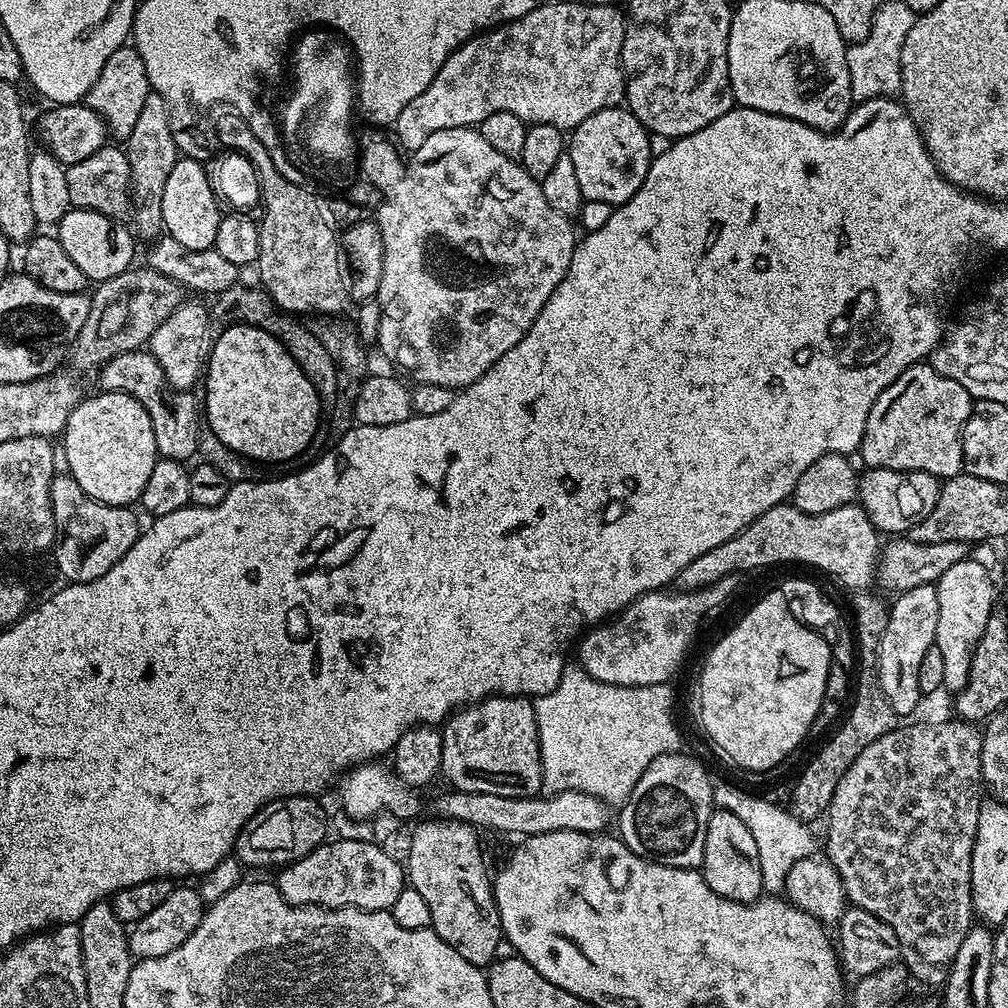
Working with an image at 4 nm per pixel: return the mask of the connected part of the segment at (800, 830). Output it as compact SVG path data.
M736 788L732 792L732 800L724 800L722 807L738 814L746 830L750 830L750 835L758 846L758 866L762 866L762 882L769 893L779 893L794 864L817 851L816 840L808 829L811 827L792 815L787 807L779 808L772 800L763 800L760 796L751 796Z

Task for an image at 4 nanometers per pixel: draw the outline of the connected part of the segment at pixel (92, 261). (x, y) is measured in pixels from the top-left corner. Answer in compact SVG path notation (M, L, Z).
M72 208L61 218L54 234L62 242L67 256L80 267L82 274L86 274L88 281L99 282L114 278L133 267L135 260L132 259L136 256L137 241L129 225L125 224L120 220L112 220L108 216L98 214L94 210Z

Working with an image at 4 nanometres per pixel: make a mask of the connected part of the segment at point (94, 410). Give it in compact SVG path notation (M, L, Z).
M100 392L89 398L81 399L76 405L76 409L70 414L70 418L66 422L62 433L62 443L66 448L67 461L69 468L66 471L67 475L72 476L78 486L82 486L82 490L86 490L86 494L90 494L90 498L94 498L98 502L106 502L107 504L122 504L132 506L139 501L142 489L146 487L146 482L150 478L150 470L154 470L154 462L158 459L156 451L156 443L154 442L154 426L150 426L150 414L146 414L146 410L142 406L142 402L138 402L133 396L126 392Z

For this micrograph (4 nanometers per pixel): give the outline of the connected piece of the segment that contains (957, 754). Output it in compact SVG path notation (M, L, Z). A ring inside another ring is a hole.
M951 718L952 720L936 720L933 724L908 724L897 726L892 731L882 734L842 774L838 782L838 790L834 790L834 798L830 802L826 813L828 820L828 860L838 870L842 878L845 897L855 907L869 911L875 918L881 919L894 930L900 943L900 955L902 963L908 968L909 977L913 981L921 980L924 984L943 985L948 977L948 967L952 964L954 954L958 954L958 946L962 946L962 938L974 926L974 913L972 911L972 851L978 834L978 814L982 803L982 777L980 774L980 759L982 758L982 742L984 741L981 729L975 723ZM880 864L888 868L889 876L880 876Z

